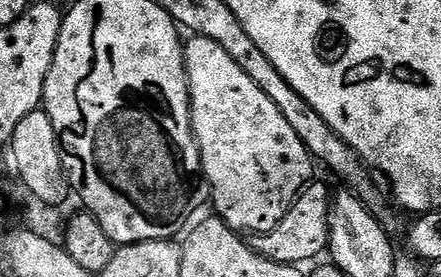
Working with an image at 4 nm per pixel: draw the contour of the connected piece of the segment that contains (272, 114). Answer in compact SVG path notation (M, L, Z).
M201 37L185 40L186 76L190 86L190 116L194 126L194 136L198 142L198 152L202 158L204 183L210 186L214 198L217 218L223 219L228 226L239 233L262 235L265 231L276 229L294 203L294 198L302 188L315 178L316 160L310 150L300 141L292 130L292 125L284 118L284 113L276 109L272 97L216 45L216 41Z

